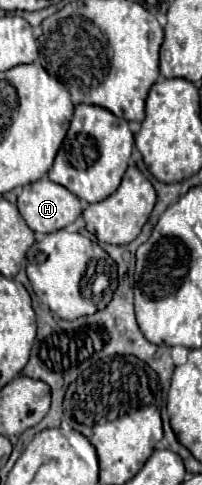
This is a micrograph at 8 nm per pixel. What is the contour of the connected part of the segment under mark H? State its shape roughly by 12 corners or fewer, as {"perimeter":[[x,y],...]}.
{"perimeter":[[48,176],[22,188],[18,210],[40,234],[82,214],[78,196]]}

